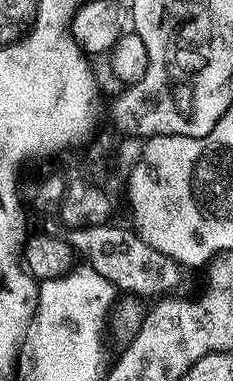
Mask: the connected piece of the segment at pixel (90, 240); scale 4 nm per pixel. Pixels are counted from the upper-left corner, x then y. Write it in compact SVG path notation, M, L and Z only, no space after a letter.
M109 223L100 226L69 228L66 240L89 266L100 273L115 288L122 291L126 289L128 291L125 292L138 297L143 297L142 295L165 296L173 292L170 290L179 285L182 274L184 274L181 264L166 254L152 249L130 227L126 229L116 223Z

